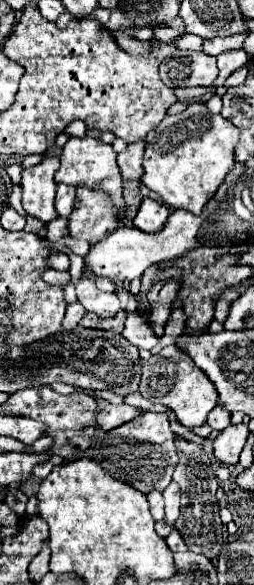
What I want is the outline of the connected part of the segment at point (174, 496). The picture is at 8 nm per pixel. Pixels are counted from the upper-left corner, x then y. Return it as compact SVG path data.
M171 481L169 487L163 491L163 497L165 497L165 521L173 525L175 519L179 517L179 485Z

